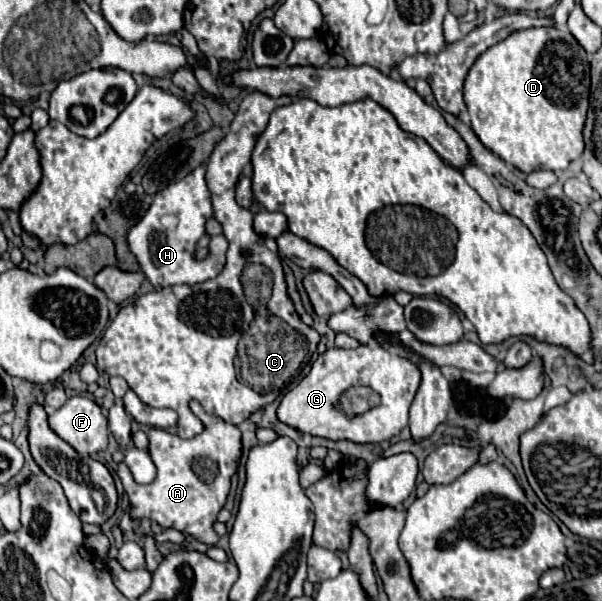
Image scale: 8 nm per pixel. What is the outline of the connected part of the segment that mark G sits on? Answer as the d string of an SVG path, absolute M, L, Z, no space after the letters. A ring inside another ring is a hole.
M372 342L360 344L356 350L328 348L324 354L316 358L308 376L304 376L302 382L282 398L278 418L284 424L312 436L322 436L330 440L352 440L362 444L384 442L400 434L402 428L408 426L408 408L414 400L418 386L420 386L420 370L398 350L382 348ZM338 398L342 408L338 406Z

